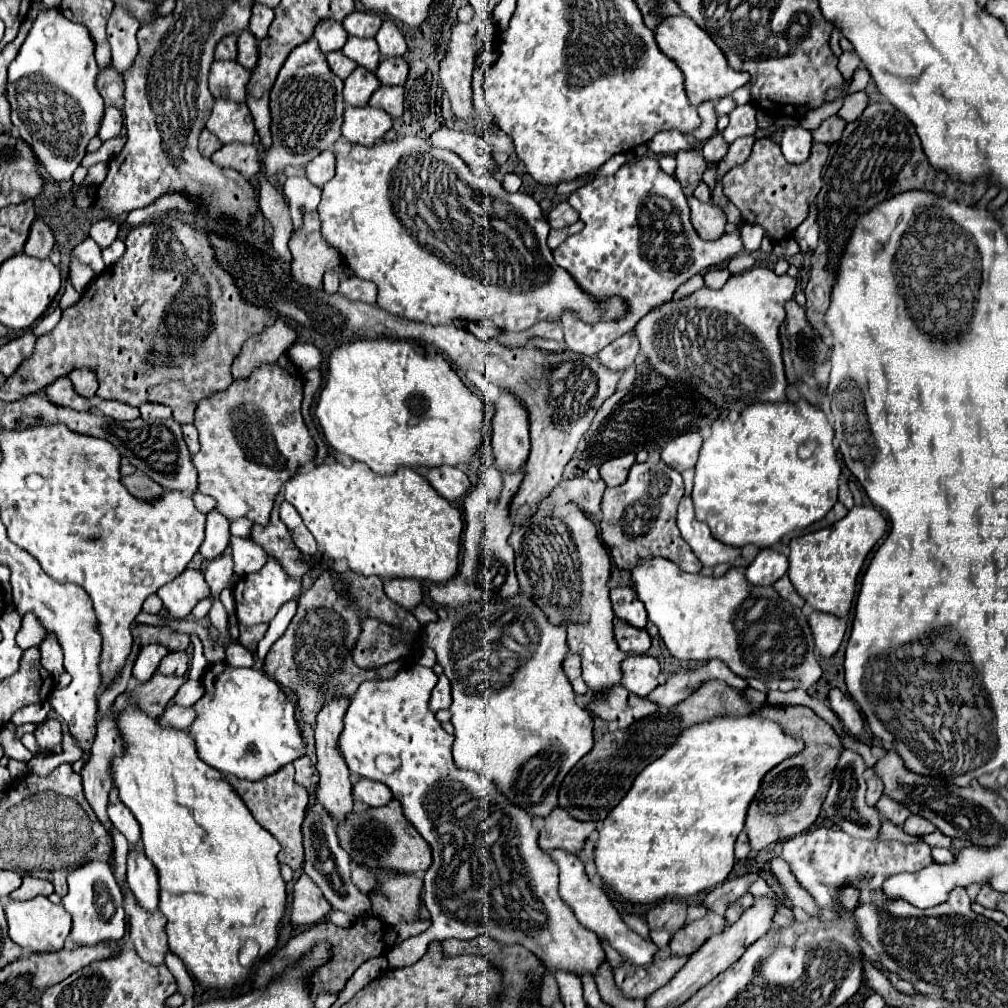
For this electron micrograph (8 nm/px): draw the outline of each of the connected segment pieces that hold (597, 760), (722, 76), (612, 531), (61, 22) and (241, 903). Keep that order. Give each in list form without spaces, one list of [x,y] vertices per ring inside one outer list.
[[[716,679],[702,683],[682,703],[674,707],[662,707],[656,713],[652,713],[652,721],[650,717],[644,717],[636,721],[634,725],[630,725],[628,729],[606,733],[600,741],[596,741],[594,749],[588,755],[584,755],[564,779],[558,793],[558,805],[580,821],[604,819],[612,811],[612,807],[616,807],[620,799],[628,793],[636,775],[642,769],[646,769],[652,761],[662,757],[664,751],[668,751],[676,743],[678,735],[684,729],[716,719],[716,717],[746,717],[756,707],[762,707],[762,705],[746,703],[740,697],[740,691],[728,687],[726,683],[720,683]]]
[[[688,15],[664,19],[660,27],[656,27],[656,43],[682,69],[686,79],[686,93],[694,107],[704,101],[718,101],[722,97],[728,97],[738,87],[750,81],[748,73],[738,73],[732,67],[728,67],[728,61],[724,59],[724,53],[720,51],[720,47],[716,47],[710,35],[704,33],[692,19],[688,19]]]
[[[662,459],[654,463],[636,463],[630,469],[626,483],[608,487],[602,499],[600,535],[610,549],[614,563],[620,569],[632,569],[640,559],[664,557],[674,561],[682,571],[698,573],[702,569],[700,559],[692,553],[676,527],[676,509],[684,495],[684,481],[678,471],[672,471]]]
[[[36,1],[36,9],[38,17],[8,67],[12,123],[20,137],[32,145],[50,179],[70,181],[104,115],[104,103],[96,91],[96,43],[84,25],[68,21],[58,9],[44,9],[40,1]]]
[[[128,707],[120,713],[120,733],[126,745],[124,755],[112,761],[112,779],[120,791],[120,801],[140,823],[144,843],[144,851],[136,845],[128,853],[128,887],[148,913],[158,909],[164,913],[170,951],[182,959],[204,991],[234,991],[246,983],[250,973],[250,969],[238,961],[244,941],[254,939],[260,945],[260,957],[266,957],[278,945],[278,923],[286,911],[286,883],[276,859],[280,843],[256,823],[222,773],[198,759],[196,745],[188,733],[160,727],[136,707]]]

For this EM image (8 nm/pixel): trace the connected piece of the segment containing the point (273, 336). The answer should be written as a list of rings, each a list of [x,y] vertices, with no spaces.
[[[276,319],[274,325],[244,343],[240,355],[236,357],[236,363],[232,363],[232,377],[248,377],[252,369],[270,365],[272,361],[280,359],[280,355],[284,355],[284,351],[294,343],[294,339],[296,333],[282,319]]]

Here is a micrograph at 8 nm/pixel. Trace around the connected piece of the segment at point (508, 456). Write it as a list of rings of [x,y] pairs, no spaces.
[[[502,391],[496,401],[492,447],[496,457],[496,469],[502,473],[516,473],[528,461],[530,455],[530,435],[528,435],[528,415],[516,397]]]

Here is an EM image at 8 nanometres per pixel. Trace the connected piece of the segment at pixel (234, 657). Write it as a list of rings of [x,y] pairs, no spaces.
[[[234,639],[226,645],[226,661],[232,667],[252,667],[254,665],[252,653],[238,639]]]

